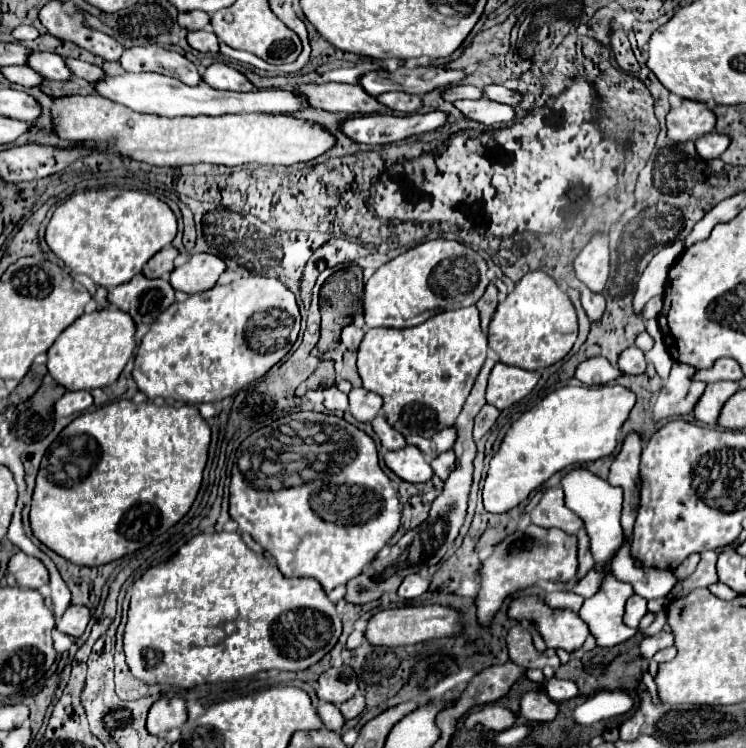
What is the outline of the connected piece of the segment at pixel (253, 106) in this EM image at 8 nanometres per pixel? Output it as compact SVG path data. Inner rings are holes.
M127 72L123 76L105 76L103 80L95 82L97 94L123 104L135 112L151 112L161 116L195 116L195 114L239 114L239 112L269 112L269 114L293 114L307 106L303 94L293 94L287 90L253 90L247 94L241 92L221 92L205 82L197 86L187 86L177 78L157 72Z

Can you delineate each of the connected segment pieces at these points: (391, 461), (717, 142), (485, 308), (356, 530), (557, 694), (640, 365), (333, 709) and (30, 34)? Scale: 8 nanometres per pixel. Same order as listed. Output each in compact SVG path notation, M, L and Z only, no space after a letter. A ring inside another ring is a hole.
M405 446L395 452L385 452L385 464L389 470L393 470L401 480L405 482L427 482L433 476L433 470L419 448Z
M711 132L711 134L705 134L701 138L695 140L695 146L697 146L697 154L705 160L713 160L713 158L719 158L727 146L729 146L729 136L725 134L717 134L717 132Z
M489 284L487 290L485 290L485 294L483 294L483 298L479 298L479 302L477 302L477 308L481 312L481 328L483 330L487 330L487 326L491 322L493 312L495 312L498 304L497 288L495 288L495 284Z
M339 420L337 424L343 424L357 446L357 458L343 466L339 474L323 476L321 480L293 488L255 490L239 472L237 464L234 464L229 487L229 514L239 524L239 530L251 534L253 540L259 542L275 558L281 574L315 578L325 592L331 592L335 586L347 584L351 578L361 574L363 566L375 558L375 554L389 542L401 524L397 492L391 488L391 480L379 466L375 442L363 430L347 424L345 420Z
M551 678L545 682L545 692L549 694L551 700L555 702L563 702L569 698L575 698L579 694L577 684L571 680L559 680L559 678Z
M629 346L619 356L619 370L623 374L643 374L645 372L645 354L637 346Z
M321 704L317 708L317 714L319 714L325 728L329 728L333 732L341 732L341 728L345 724L345 718L341 716L341 712L339 712L339 708L335 704Z
M17 26L15 32L11 32L15 40L23 42L23 40L35 40L39 36L39 32L33 26Z

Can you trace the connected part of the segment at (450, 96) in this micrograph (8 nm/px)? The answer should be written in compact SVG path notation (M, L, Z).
M449 86L447 92L443 94L445 100L449 102L455 102L455 100L463 100L463 98L481 98L483 96L483 90L477 88L477 86Z

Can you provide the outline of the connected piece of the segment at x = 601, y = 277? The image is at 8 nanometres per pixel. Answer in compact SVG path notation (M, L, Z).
M597 232L575 258L577 278L593 292L603 292L609 278L609 238Z

